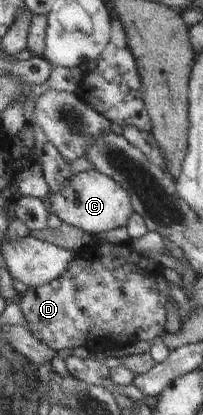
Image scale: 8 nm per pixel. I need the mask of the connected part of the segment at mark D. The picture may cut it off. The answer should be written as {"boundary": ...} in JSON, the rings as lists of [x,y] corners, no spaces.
{"boundary":[[[130,243],[92,244],[75,251],[68,268],[56,280],[28,287],[18,304],[25,317],[25,327],[41,343],[53,351],[84,346],[93,355],[98,350],[103,352],[107,347],[121,348],[138,340],[151,342],[162,331],[166,331],[164,326],[168,304],[175,302],[170,295],[170,277],[168,268],[164,268],[144,251],[136,250]]]}

